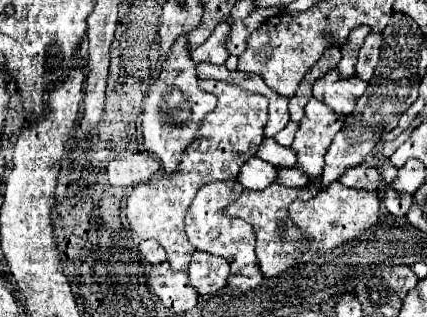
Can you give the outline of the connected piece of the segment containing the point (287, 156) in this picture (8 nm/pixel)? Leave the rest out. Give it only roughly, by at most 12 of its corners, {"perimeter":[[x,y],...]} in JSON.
{"perimeter":[[269,137],[259,153],[275,167],[291,167],[295,153]]}

